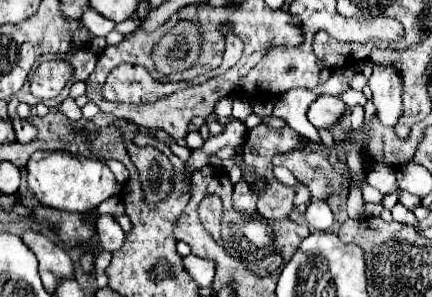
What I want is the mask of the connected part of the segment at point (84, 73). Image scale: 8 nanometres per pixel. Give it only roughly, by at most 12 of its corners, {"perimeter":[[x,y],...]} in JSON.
{"perimeter":[[93,50],[59,56],[73,64],[73,82],[85,82],[97,56]]}

